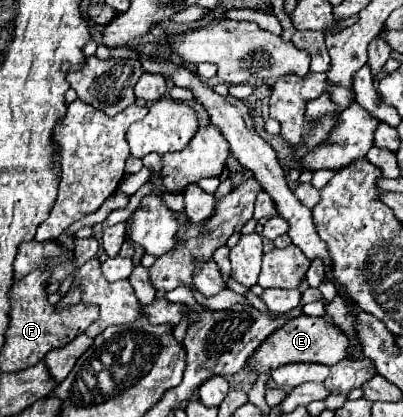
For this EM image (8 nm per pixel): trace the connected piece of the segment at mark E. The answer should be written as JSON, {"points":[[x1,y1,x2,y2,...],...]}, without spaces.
{"points":[[301,314,297,318,291,318,279,330,275,330,259,346,259,350,249,358,249,362,257,374,261,374,261,372,269,374,271,370,275,370,283,364,289,364,289,362,317,362,317,364,333,366,333,364,349,358,349,344,351,344,351,340,333,322,329,322,325,318,311,318,311,316]]}

